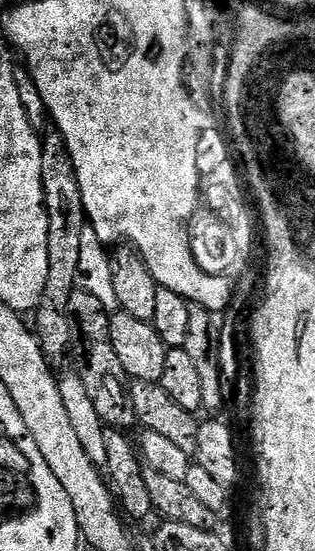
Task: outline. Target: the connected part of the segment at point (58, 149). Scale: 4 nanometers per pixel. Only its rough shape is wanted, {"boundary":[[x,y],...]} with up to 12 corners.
{"boundary":[[42,131],[49,276],[33,329],[48,359],[72,349],[69,300],[88,229],[73,156]]}

